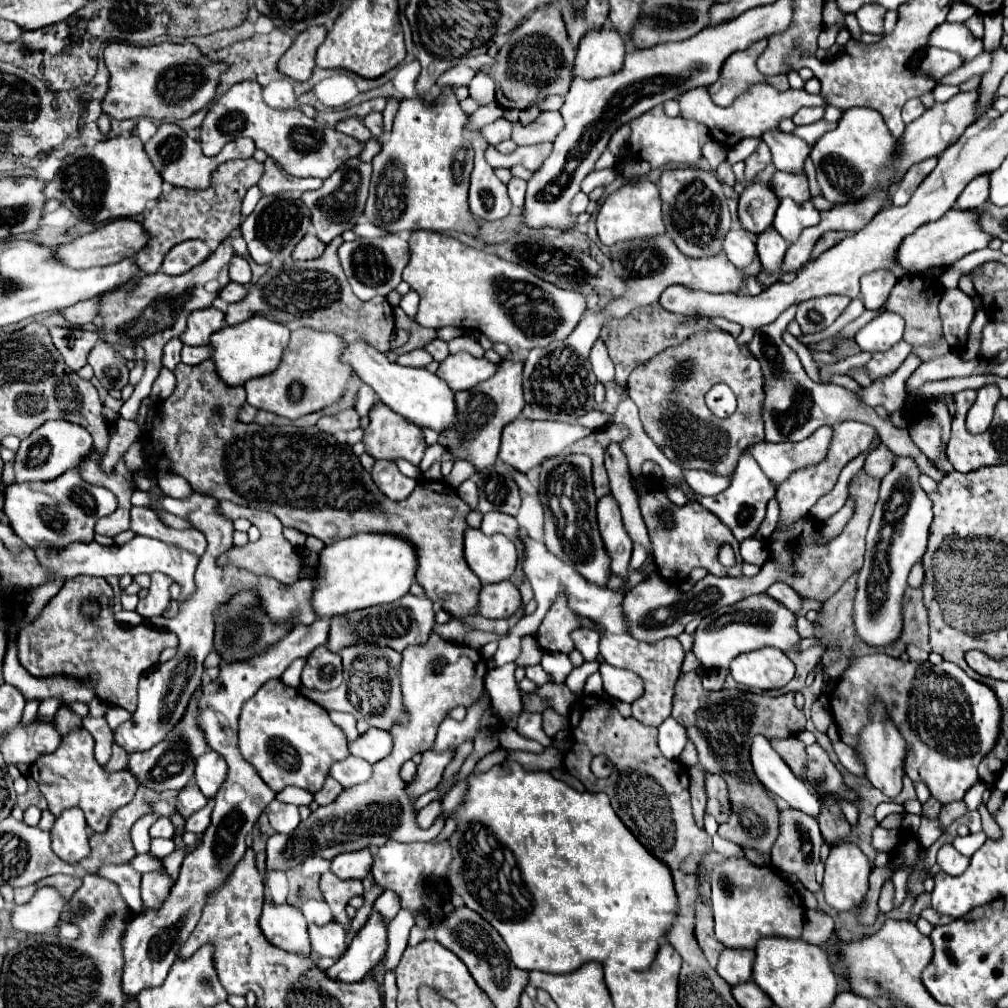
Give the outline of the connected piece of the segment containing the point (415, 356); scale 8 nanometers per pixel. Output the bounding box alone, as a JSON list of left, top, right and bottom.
[397,349,433,367]

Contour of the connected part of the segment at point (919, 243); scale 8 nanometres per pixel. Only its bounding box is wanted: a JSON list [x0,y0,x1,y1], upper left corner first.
[899,209,993,273]

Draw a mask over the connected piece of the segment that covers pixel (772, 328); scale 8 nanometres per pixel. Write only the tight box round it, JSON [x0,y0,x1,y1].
[747,313,943,481]

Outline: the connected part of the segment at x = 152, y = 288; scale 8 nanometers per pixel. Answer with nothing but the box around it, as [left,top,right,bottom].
[97,239,235,419]

